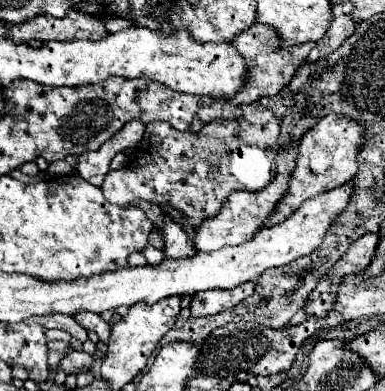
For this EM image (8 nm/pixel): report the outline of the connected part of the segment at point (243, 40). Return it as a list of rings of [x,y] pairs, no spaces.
[[[253,23],[247,31],[239,33],[231,45],[239,51],[239,55],[245,59],[247,63],[247,73],[245,73],[245,83],[243,87],[231,97],[231,99],[223,99],[231,105],[243,105],[243,103],[255,103],[259,101],[263,95],[275,95],[281,87],[285,87],[291,81],[291,75],[295,73],[295,67],[299,67],[299,63],[303,63],[309,55],[309,51],[315,47],[315,43],[301,43],[295,47],[279,47],[277,35],[273,27],[261,25],[261,23]]]

